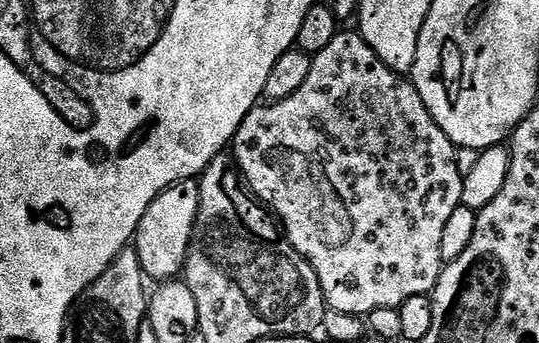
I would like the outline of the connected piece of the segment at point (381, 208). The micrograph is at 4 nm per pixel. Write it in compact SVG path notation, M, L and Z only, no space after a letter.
M339 32L335 40L331 40L331 44L323 48L323 52L312 55L312 59L311 76L303 80L303 88L299 88L299 92L278 102L254 106L237 129L237 135L233 137L231 150L246 182L249 183L250 191L272 213L274 210L281 217L281 222L285 225L284 237L316 268L328 309L367 316L379 308L399 308L416 294L432 295L443 269L441 249L447 220L451 220L451 212L455 212L455 208L462 206L461 197L465 180L459 172L457 163L458 147L453 145L453 141L443 132L443 128L435 124L427 104L423 104L423 96L419 96L412 81L406 75L398 74L389 68L376 54L375 48L359 32L353 34Z

